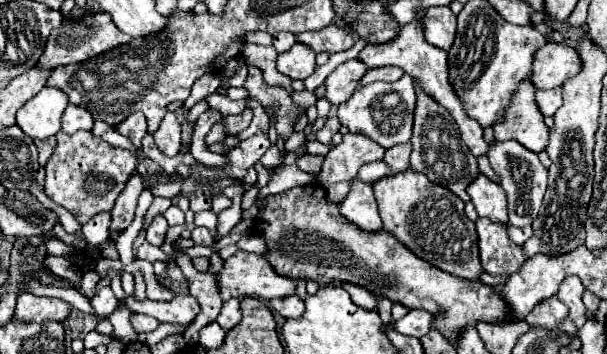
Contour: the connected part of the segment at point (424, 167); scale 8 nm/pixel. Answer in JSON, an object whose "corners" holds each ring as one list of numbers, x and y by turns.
{"corners":[[414,79,414,87,416,87,416,109,414,109,414,129,412,129,412,153,410,153,410,169,416,173,424,173,428,177,428,181,438,183,446,189,450,189,454,195,458,195,462,201,468,201,468,193,466,187,472,181,472,175,478,175,478,161,476,157,468,151,466,143,460,139,460,131,456,127,456,121,452,119,452,115,448,113,446,107,442,107,440,103,436,103,430,95,426,95,422,91,422,87,416,83]]}

